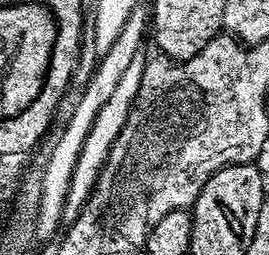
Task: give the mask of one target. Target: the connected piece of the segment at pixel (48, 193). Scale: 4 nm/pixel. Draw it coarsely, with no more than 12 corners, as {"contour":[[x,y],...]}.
{"contour":[[128,18],[88,78],[75,116],[45,164],[39,198],[61,221],[75,162],[103,102],[147,36]]}

